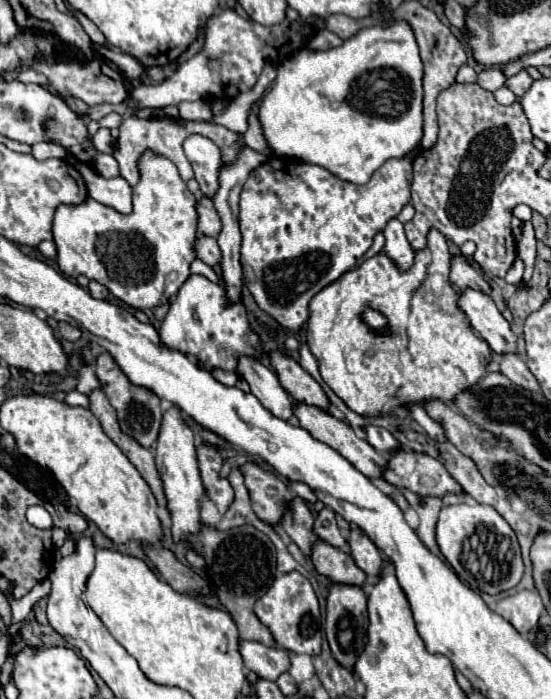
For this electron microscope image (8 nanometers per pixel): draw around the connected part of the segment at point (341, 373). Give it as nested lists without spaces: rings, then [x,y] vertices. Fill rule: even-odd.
[[[430,230],[428,246],[416,252],[412,270],[398,272],[390,258],[376,254],[310,300],[310,318],[306,324],[310,352],[318,360],[324,382],[356,414],[396,414],[396,408],[408,414],[406,406],[426,404],[430,400],[454,404],[458,394],[474,388],[488,374],[486,368],[492,362],[492,350],[488,342],[474,332],[470,322],[466,322],[466,314],[462,314],[458,306],[458,292],[450,282],[450,266],[452,254],[446,238],[438,230]],[[368,306],[386,314],[392,336],[378,336],[368,330],[360,320],[360,312]]]

